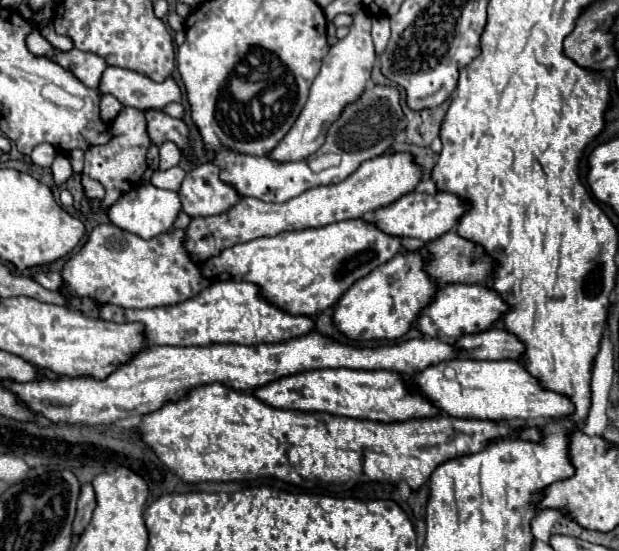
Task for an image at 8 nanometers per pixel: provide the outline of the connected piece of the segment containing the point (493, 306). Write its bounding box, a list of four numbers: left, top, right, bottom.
[416,283,510,341]

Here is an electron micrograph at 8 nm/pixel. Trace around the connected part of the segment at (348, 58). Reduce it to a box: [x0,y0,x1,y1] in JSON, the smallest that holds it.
[270,9,376,161]

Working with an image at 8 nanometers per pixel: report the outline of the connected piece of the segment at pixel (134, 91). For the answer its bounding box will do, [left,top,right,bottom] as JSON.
[98,67,182,111]

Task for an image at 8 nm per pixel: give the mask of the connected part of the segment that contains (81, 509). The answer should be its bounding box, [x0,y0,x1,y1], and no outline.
[74,489,96,535]

